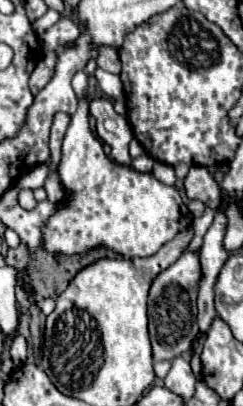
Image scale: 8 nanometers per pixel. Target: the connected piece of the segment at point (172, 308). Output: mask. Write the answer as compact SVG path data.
M184 252L172 266L162 270L152 286L148 296L148 330L154 360L174 360L188 352L192 340L198 334L196 326L196 294L200 280L200 262L196 252Z

